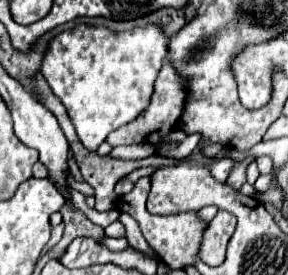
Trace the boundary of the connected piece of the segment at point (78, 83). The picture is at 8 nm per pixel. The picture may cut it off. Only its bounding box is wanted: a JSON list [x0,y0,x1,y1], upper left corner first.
[41,24,169,152]

